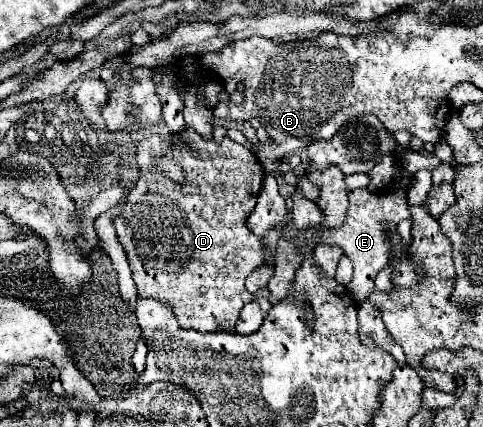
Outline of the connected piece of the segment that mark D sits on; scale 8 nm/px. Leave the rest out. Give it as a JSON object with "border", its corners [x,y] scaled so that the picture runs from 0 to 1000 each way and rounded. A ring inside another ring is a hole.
{"border":[[[385,300],[373,314],[319,314],[302,323],[286,342],[282,375],[294,412],[265,450],[265,473],[253,501],[236,515],[236,534],[244,567],[265,595],[286,689],[294,698],[323,698],[348,712],[377,768],[398,768],[406,778],[484,778],[501,717],[526,703],[526,693],[509,684],[505,656],[555,614],[538,557],[509,529],[509,511],[530,482],[530,459],[547,422],[538,379],[513,347],[480,333],[476,323],[447,337],[443,328],[422,328],[398,300]],[[335,361],[377,384],[385,403],[385,426],[377,436],[311,398],[315,375]]]}

